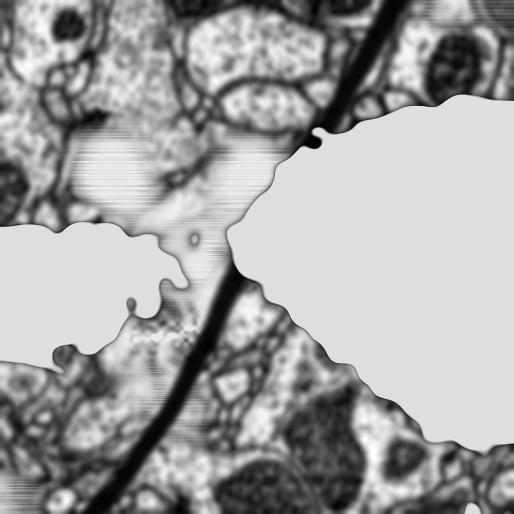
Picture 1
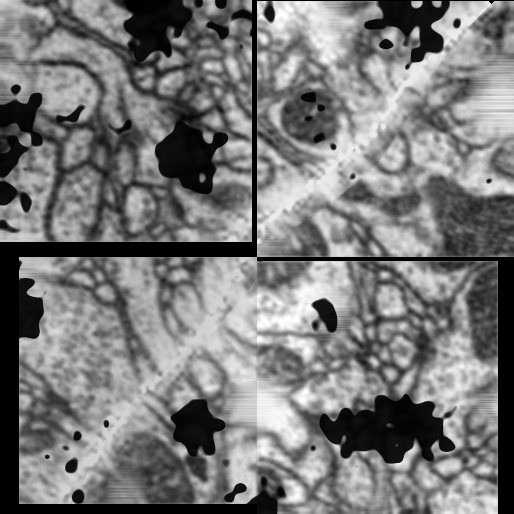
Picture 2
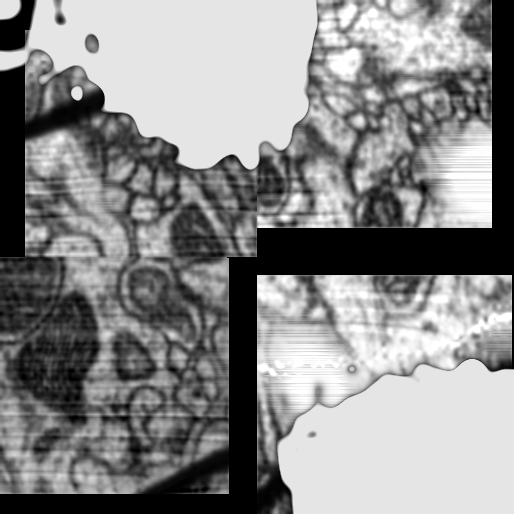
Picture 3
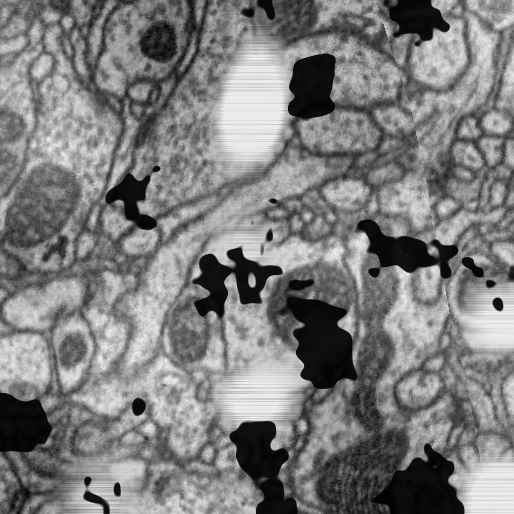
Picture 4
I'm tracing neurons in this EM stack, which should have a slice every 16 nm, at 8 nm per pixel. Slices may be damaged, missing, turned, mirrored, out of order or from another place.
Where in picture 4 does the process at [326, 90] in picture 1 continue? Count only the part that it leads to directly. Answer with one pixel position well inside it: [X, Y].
[394, 123]

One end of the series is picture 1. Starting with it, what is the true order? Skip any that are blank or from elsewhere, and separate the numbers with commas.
1, 3, 2, 4

